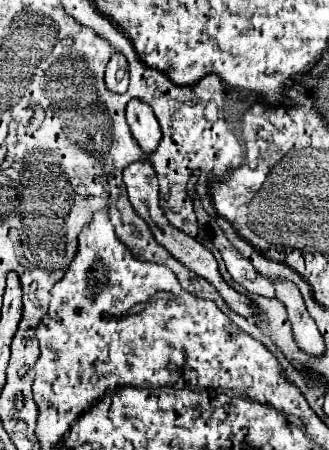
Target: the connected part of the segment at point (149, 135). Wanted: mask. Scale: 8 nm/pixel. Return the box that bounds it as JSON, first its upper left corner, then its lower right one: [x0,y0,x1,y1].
[126,99,162,159]

